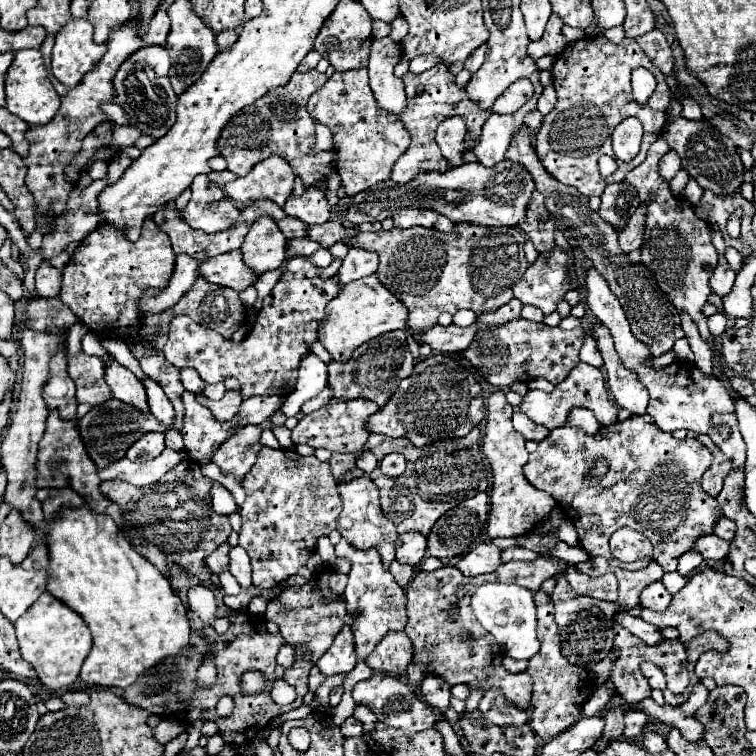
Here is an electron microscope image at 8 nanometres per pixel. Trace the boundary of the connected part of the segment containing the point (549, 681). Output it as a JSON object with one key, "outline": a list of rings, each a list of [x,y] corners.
{"outline":[[[538,591],[534,593],[536,603],[536,617],[538,617],[538,639],[542,643],[540,653],[528,661],[526,673],[534,679],[534,693],[532,693],[532,719],[530,727],[536,731],[536,735],[550,739],[572,727],[576,719],[582,717],[582,705],[594,691],[594,681],[590,679],[588,671],[582,667],[570,665],[562,653],[560,653],[560,637],[558,627],[554,623],[554,607],[550,601],[550,595]]]}

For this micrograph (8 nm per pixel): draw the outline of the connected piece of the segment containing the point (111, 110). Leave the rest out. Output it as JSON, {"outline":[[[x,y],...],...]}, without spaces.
{"outline":[[[104,103],[104,113],[110,117],[110,121],[114,121],[116,125],[130,125],[128,115],[116,105],[116,103]]]}

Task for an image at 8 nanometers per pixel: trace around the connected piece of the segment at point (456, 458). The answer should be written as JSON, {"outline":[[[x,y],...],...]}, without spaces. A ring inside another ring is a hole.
{"outline":[[[474,427],[464,439],[450,441],[436,441],[426,447],[416,447],[410,439],[388,439],[384,435],[372,435],[368,437],[364,449],[372,451],[378,459],[382,459],[386,453],[404,453],[406,457],[406,471],[404,475],[390,479],[380,473],[380,469],[372,471],[372,481],[380,489],[380,505],[384,515],[398,527],[398,533],[418,531],[422,535],[428,535],[434,523],[452,507],[460,505],[464,499],[474,497],[480,491],[486,491],[490,487],[490,467],[482,461],[482,449],[480,449],[480,429]]]}

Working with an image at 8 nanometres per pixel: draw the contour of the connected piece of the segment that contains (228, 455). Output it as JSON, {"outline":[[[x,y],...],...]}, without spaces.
{"outline":[[[258,425],[242,427],[216,449],[216,455],[212,455],[212,463],[216,463],[224,473],[230,473],[238,481],[242,481],[256,463],[256,455],[262,447],[260,433],[262,429]]]}

